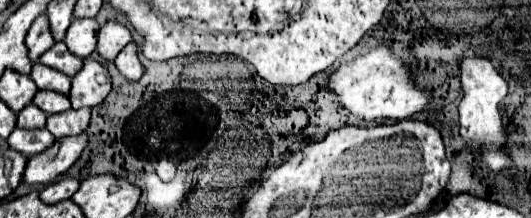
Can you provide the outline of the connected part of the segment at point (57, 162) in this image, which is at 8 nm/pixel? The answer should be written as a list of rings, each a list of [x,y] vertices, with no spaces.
[[[87,132],[77,136],[65,136],[53,142],[47,150],[29,156],[23,180],[27,184],[49,184],[63,172],[71,168],[71,164],[81,156],[87,146]]]

